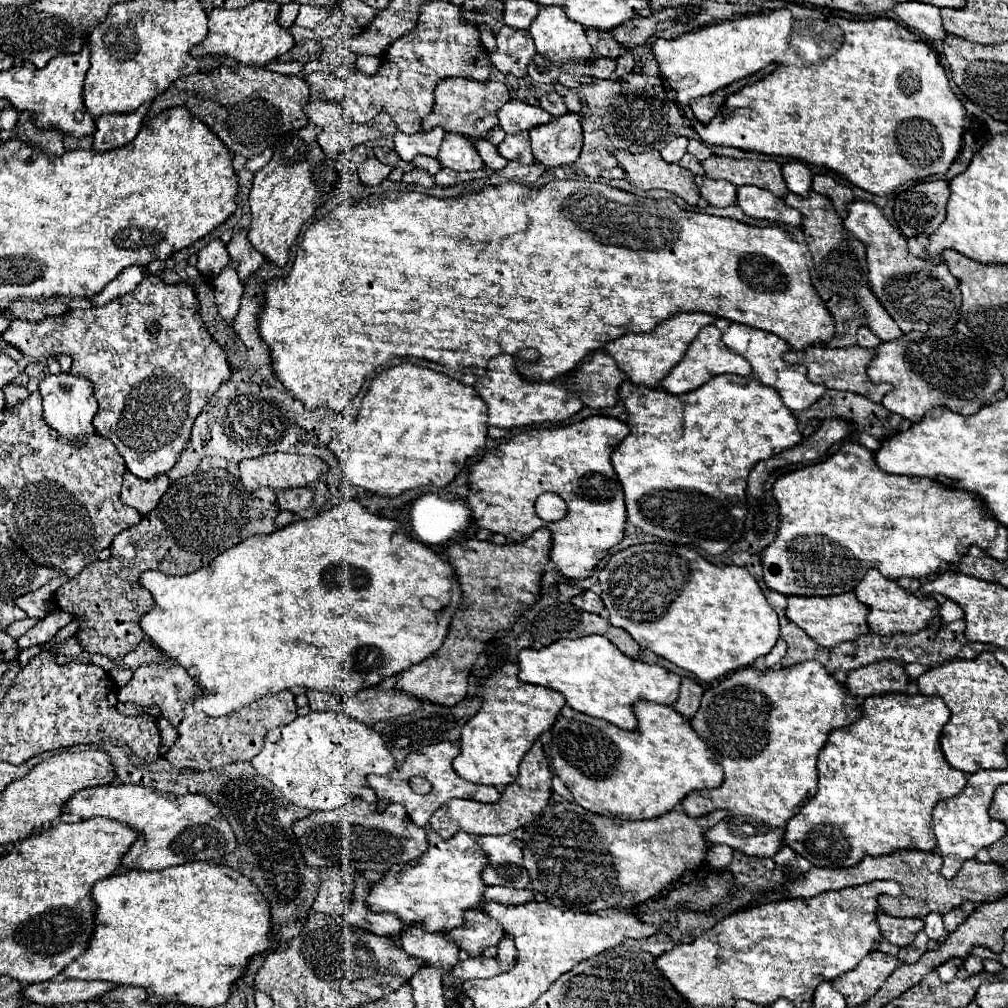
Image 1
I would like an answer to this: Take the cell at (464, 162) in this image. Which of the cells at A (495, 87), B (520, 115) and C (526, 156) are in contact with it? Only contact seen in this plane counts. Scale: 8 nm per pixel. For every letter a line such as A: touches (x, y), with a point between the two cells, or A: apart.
A: touches (461, 133)
B: apart
C: apart

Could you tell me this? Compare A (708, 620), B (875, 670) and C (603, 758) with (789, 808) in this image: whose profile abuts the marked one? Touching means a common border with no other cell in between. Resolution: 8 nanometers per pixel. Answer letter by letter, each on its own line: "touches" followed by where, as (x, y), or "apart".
A: touches (733, 672)
B: touches (850, 694)
C: touches (714, 758)

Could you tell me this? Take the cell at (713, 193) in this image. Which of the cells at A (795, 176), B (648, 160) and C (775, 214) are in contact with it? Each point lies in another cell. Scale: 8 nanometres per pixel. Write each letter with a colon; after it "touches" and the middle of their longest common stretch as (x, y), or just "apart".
A: apart
B: touches (697, 186)
C: touches (736, 194)

